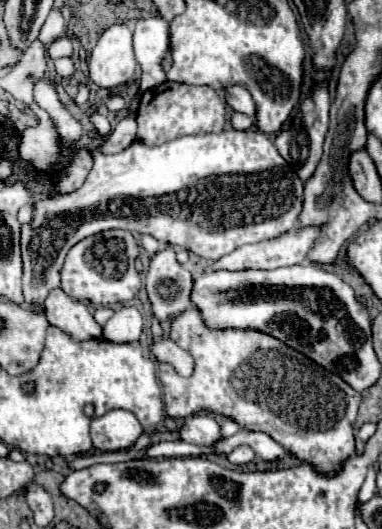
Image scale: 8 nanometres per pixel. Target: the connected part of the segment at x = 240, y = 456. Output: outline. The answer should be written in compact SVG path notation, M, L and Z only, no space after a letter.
M239 446L239 448L233 450L227 458L229 458L229 462L235 464L235 466L245 466L245 464L253 462L255 454L253 454L253 450L249 450L249 446Z

